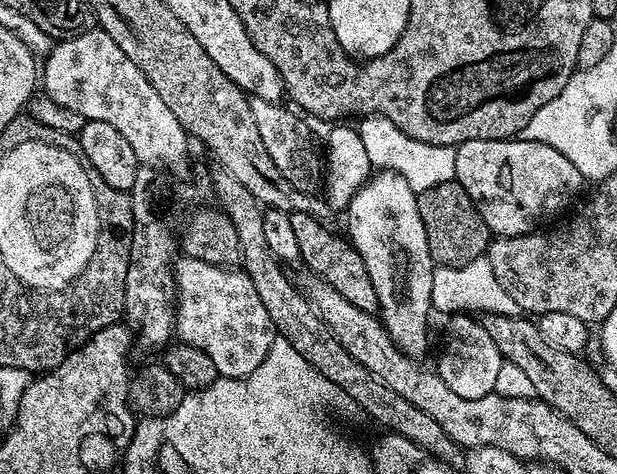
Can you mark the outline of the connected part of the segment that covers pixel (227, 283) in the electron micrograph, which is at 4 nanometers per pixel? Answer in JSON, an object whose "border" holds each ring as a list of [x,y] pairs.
{"border":[[[185,256],[175,263],[174,275],[175,337],[183,345],[206,352],[225,378],[254,372],[270,352],[274,327],[250,276],[240,268],[215,266]]]}

